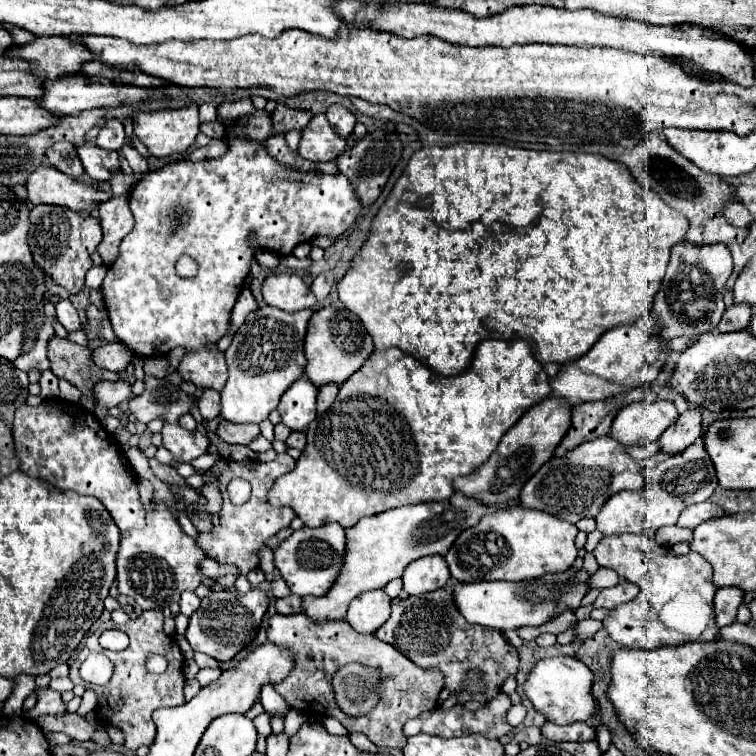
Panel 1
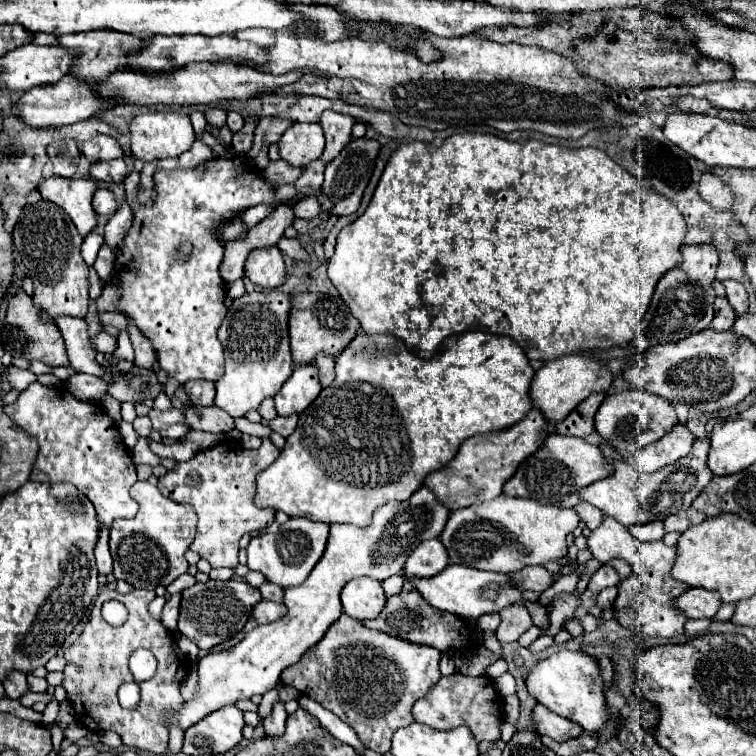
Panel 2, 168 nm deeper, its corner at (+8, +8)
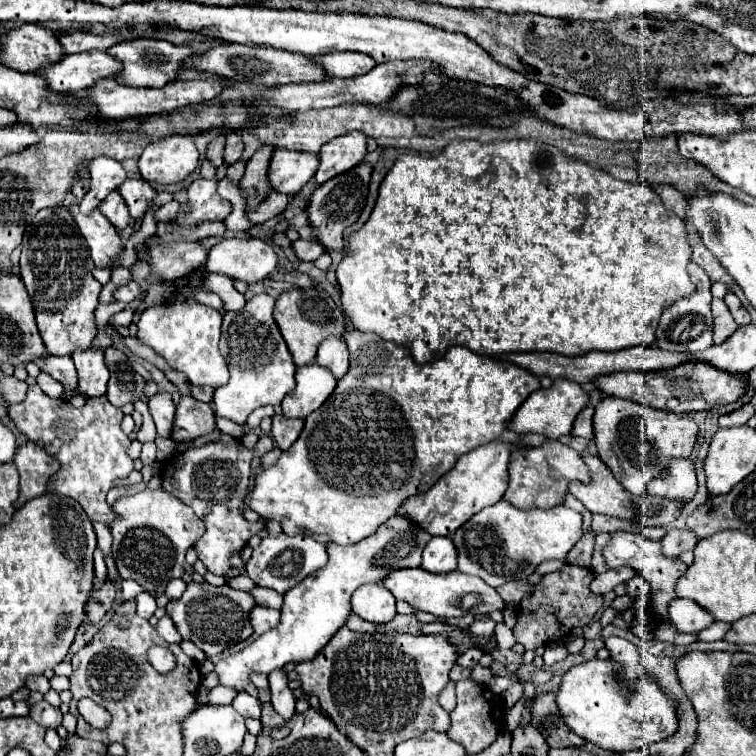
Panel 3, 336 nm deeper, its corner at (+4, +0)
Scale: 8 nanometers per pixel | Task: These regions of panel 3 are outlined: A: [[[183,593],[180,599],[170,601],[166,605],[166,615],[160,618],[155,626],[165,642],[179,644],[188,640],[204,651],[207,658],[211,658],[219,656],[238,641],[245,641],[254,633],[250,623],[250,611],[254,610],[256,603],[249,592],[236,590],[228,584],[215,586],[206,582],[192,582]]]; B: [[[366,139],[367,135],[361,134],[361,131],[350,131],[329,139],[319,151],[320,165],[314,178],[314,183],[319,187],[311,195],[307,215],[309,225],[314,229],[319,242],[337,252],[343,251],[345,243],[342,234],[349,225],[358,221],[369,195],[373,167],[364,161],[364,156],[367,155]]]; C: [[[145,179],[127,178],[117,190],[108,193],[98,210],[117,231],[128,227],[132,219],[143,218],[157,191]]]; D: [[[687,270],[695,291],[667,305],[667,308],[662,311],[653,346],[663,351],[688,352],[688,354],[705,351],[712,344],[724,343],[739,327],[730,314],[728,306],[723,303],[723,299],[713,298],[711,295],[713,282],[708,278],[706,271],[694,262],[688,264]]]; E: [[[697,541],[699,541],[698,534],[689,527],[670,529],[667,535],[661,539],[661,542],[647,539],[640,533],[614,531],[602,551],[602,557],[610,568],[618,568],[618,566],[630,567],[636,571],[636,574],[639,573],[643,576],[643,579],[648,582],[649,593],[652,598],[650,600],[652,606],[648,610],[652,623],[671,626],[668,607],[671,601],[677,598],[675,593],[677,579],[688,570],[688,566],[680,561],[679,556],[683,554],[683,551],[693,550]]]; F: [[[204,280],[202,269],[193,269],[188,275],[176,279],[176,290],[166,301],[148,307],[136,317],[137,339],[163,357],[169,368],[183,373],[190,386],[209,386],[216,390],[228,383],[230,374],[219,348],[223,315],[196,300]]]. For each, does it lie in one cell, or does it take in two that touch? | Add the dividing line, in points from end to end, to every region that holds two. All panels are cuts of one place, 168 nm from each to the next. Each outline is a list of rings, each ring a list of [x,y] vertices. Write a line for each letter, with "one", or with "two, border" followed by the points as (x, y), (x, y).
A: two, border (166, 614), (171, 618), (182, 640)
B: two, border (363, 161), (336, 174), (319, 186)
C: two, border (117, 190), (123, 198), (131, 219)
D: two, border (713, 298), (710, 301), (713, 343)
E: two, border (661, 542), (661, 548), (666, 554), (670, 557), (678, 558)
F: one

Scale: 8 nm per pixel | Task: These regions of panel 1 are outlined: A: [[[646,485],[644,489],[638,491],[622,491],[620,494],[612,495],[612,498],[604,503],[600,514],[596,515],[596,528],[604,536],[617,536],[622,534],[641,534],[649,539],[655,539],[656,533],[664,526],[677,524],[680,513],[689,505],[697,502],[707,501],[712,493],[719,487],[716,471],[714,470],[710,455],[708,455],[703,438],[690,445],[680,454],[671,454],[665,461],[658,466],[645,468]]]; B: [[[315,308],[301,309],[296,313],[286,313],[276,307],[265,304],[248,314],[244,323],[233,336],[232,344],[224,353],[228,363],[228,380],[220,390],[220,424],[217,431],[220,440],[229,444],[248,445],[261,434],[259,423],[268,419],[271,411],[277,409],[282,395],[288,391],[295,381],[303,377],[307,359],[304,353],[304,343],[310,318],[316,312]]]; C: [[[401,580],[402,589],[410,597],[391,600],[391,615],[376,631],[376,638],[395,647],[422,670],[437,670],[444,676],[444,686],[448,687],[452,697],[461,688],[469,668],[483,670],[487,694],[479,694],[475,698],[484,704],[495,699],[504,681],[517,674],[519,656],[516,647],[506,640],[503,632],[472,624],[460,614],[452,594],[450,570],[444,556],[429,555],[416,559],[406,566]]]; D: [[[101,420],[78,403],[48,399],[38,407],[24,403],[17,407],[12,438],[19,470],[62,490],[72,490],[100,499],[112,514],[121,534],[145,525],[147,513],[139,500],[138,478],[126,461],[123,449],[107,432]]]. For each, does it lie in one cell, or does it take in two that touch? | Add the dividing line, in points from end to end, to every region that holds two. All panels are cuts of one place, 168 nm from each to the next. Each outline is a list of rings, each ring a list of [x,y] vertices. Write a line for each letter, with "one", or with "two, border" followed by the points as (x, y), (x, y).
A: one
B: two, border (221, 420), (239, 424), (258, 424)
C: two, border (450, 585), (444, 585), (429, 592), (412, 594), (410, 596)
D: one

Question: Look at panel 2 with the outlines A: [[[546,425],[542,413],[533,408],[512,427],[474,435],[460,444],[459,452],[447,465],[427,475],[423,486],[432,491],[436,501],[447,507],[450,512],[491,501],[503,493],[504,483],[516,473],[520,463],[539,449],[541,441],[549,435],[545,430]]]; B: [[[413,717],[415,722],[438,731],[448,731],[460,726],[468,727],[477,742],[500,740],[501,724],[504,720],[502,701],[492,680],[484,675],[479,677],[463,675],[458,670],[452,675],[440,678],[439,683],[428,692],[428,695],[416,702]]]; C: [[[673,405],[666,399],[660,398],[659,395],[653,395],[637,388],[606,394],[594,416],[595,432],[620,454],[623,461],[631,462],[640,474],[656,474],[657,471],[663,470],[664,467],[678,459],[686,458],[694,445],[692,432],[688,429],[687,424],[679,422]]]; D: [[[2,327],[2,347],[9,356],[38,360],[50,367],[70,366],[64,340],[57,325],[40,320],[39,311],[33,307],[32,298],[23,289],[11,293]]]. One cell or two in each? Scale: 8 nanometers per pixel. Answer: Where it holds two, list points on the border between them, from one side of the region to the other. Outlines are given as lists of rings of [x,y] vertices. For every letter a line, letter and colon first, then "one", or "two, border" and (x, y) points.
A: one
B: one
C: two, border (679, 423), (661, 438), (644, 445), (634, 455), (632, 462)
D: one

